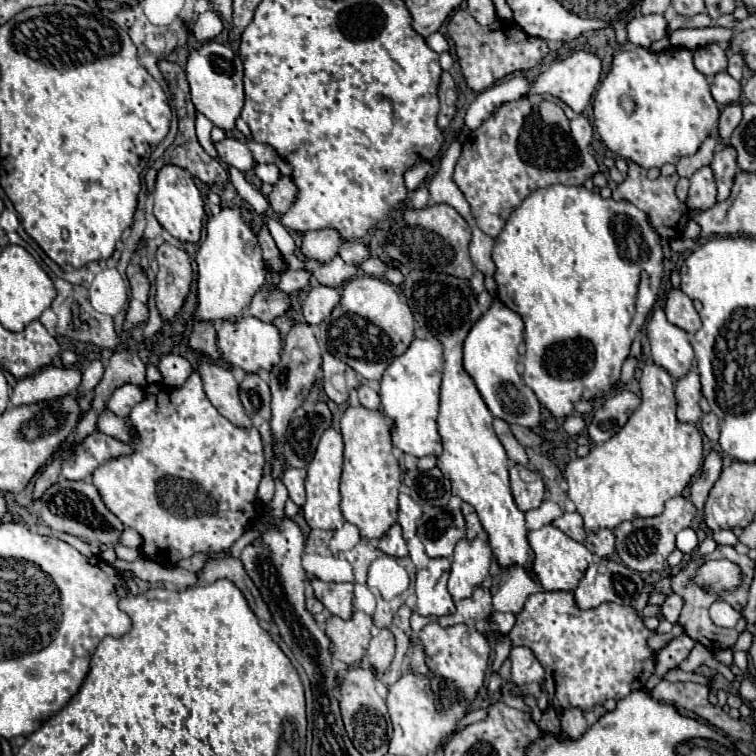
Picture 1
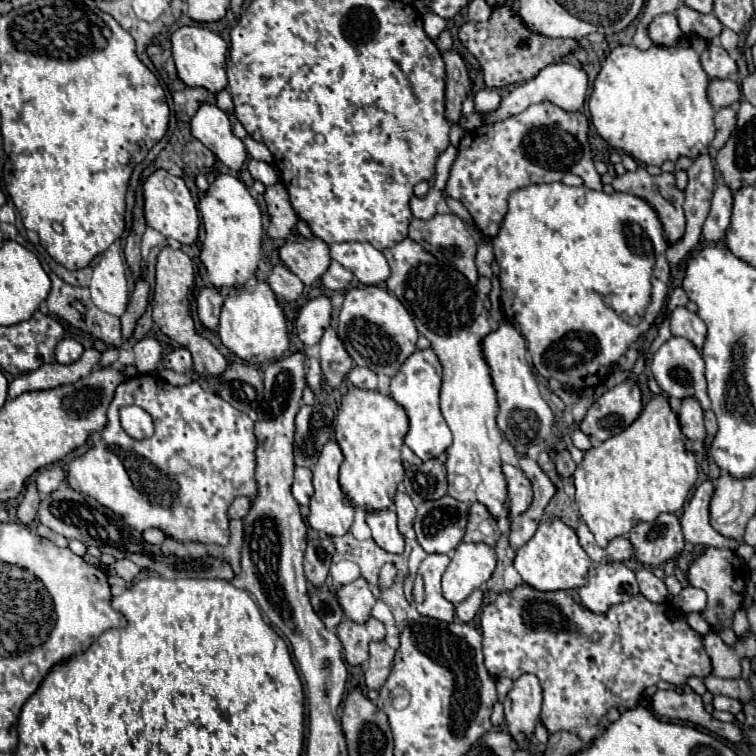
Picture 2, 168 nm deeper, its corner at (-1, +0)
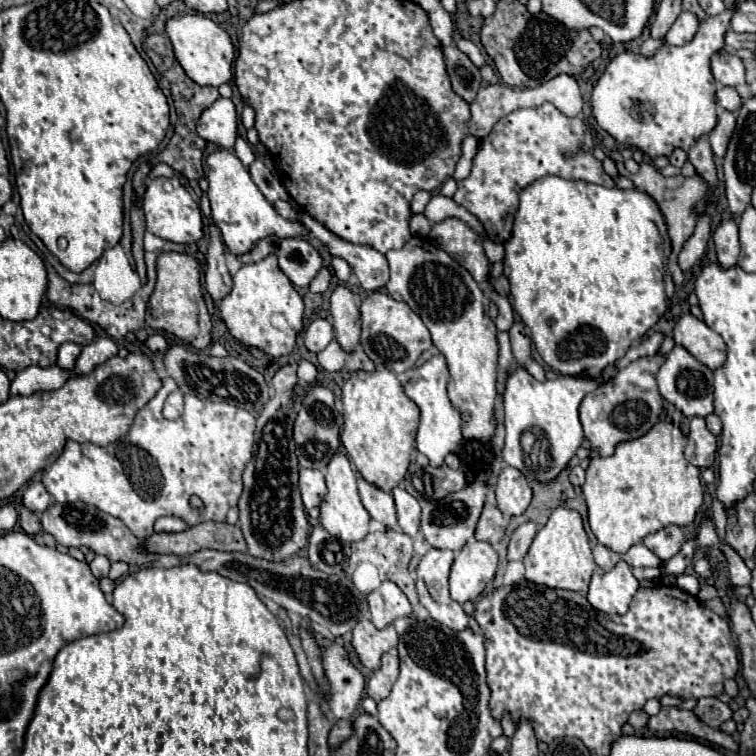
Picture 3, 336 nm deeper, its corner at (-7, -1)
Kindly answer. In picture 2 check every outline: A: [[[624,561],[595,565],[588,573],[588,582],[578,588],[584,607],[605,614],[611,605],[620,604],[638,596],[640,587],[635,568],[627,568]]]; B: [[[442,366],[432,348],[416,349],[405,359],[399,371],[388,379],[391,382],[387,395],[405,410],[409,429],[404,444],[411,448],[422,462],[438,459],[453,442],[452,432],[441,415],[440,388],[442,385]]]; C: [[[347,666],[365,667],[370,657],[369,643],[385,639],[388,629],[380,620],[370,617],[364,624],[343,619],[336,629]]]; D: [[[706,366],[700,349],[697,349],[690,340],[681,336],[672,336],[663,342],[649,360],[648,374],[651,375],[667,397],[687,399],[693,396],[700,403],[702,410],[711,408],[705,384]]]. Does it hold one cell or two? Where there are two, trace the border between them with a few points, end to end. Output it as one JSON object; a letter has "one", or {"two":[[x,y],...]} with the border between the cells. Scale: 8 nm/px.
{"A":"one","B":"one","C":"one","D":"one"}

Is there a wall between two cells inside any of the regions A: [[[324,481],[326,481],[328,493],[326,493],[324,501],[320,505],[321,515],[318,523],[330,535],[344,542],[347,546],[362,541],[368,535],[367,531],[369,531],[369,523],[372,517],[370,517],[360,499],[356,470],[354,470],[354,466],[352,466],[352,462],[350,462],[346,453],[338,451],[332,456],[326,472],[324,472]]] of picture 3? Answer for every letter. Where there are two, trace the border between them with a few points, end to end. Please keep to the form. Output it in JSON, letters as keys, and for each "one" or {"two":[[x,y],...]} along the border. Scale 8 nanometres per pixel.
{"A":"one"}

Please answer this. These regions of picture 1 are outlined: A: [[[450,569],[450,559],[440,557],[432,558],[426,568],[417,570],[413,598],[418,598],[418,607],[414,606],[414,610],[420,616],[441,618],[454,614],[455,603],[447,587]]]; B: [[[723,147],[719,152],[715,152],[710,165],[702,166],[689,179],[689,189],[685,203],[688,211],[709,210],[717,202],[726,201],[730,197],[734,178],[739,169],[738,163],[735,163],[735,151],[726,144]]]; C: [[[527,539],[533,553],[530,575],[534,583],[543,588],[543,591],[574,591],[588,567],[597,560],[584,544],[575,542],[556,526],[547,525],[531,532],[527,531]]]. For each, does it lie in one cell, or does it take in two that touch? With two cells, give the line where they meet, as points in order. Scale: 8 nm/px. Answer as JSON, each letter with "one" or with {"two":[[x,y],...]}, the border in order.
{"A":"one","B":{"two":[[710,165],[716,184],[715,199],[717,201]]},"C":"one"}

